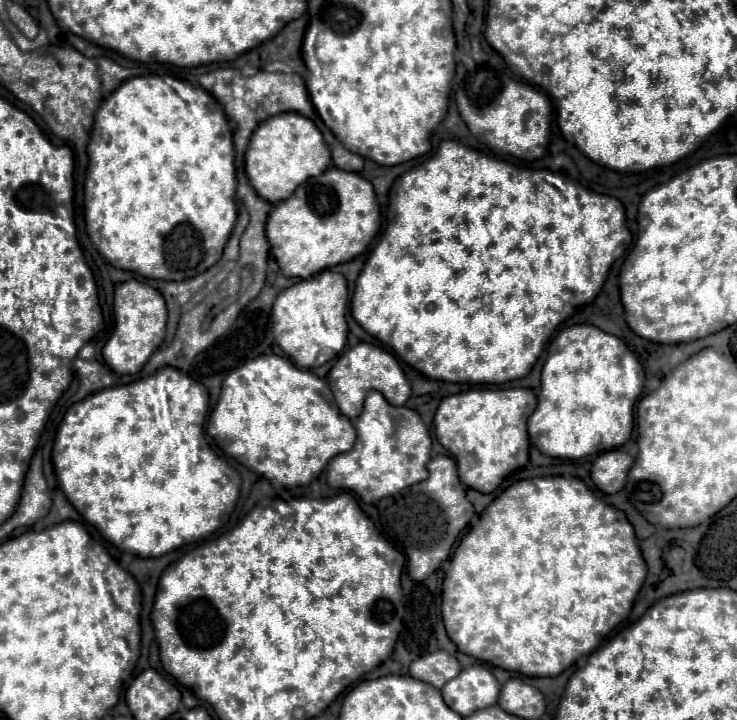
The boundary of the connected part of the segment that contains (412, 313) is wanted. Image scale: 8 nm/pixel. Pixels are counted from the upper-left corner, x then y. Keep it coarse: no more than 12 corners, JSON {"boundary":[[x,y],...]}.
{"boundary":[[453,140],[351,314],[431,380],[527,376],[631,244],[617,198]]}

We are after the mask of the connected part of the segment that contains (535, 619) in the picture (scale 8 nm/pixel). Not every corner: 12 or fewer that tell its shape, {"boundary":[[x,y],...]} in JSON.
{"boundary":[[579,478],[513,482],[459,542],[459,652],[557,676],[647,566]]}

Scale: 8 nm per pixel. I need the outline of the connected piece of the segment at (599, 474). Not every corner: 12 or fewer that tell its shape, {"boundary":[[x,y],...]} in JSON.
{"boundary":[[621,450],[595,458],[591,480],[605,494],[617,494],[633,458]]}

